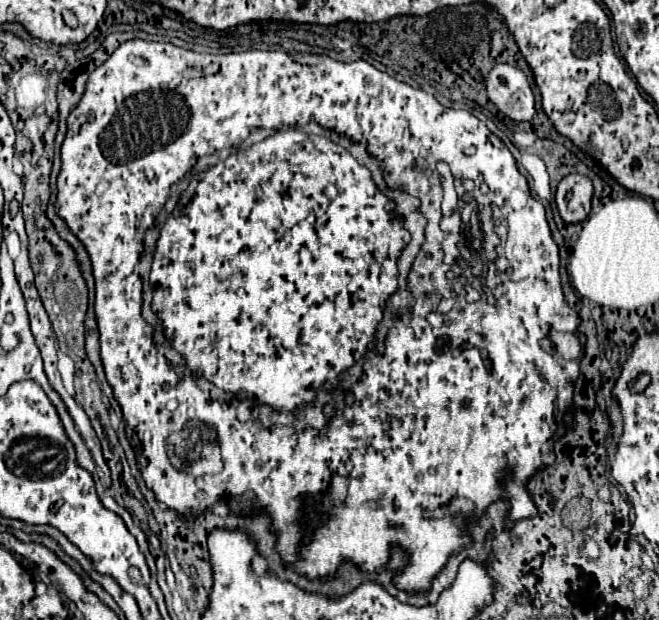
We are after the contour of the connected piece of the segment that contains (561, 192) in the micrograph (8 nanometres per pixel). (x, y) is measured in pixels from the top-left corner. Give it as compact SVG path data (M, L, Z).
M566 175L556 189L556 207L566 225L580 223L590 213L592 181L586 175Z

